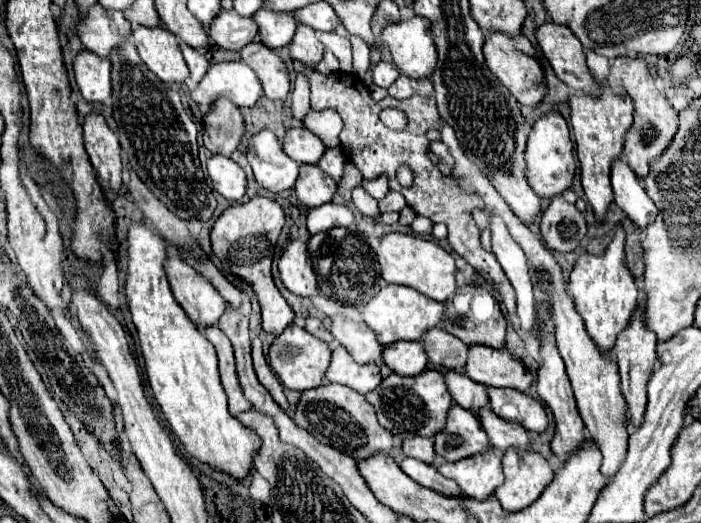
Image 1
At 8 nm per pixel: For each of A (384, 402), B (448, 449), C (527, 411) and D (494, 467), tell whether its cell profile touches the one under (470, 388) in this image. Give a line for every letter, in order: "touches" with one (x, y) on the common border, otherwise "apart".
A: touches (448, 389)
B: touches (464, 407)
C: touches (486, 395)
D: apart

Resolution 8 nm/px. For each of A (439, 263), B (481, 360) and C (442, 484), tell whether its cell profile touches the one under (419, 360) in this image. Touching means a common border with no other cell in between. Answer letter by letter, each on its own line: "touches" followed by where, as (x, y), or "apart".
A: apart
B: apart
C: apart

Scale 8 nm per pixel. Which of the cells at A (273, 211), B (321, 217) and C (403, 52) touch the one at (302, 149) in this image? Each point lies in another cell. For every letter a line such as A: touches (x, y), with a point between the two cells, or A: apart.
A: apart
B: apart
C: apart

